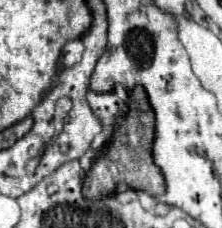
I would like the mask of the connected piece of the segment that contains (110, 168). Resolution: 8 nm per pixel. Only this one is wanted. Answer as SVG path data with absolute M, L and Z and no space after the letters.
M137 86L129 92L129 112L119 122L113 140L107 150L97 158L95 166L89 170L83 180L83 196L93 200L115 194L117 186L123 182L133 190L143 190L153 196L161 196L165 192L165 178L159 166L153 162L153 138L155 138L155 112L147 100L147 92Z

